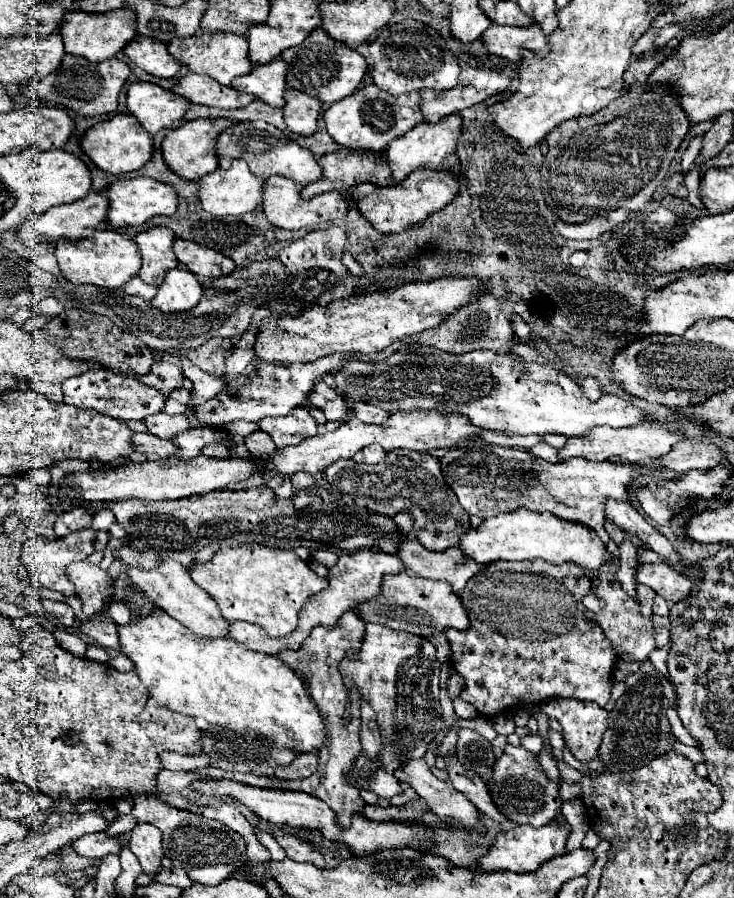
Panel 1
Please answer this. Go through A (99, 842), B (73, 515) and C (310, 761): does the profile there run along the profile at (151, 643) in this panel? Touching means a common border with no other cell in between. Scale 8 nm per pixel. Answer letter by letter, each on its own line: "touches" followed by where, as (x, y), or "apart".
A: apart
B: apart
C: touches (306, 752)

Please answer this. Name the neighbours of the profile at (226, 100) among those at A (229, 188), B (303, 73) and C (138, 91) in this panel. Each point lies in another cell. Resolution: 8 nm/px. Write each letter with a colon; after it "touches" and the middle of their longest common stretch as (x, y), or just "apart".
A: apart
B: apart
C: touches (181, 96)

